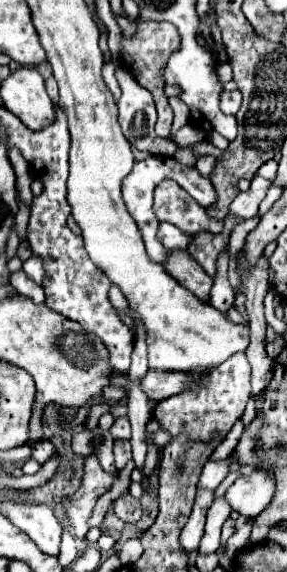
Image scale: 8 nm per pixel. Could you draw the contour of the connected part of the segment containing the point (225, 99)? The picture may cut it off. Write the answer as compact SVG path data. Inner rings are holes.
M223 91L221 95L221 111L227 115L235 115L241 107L241 93L239 91Z

